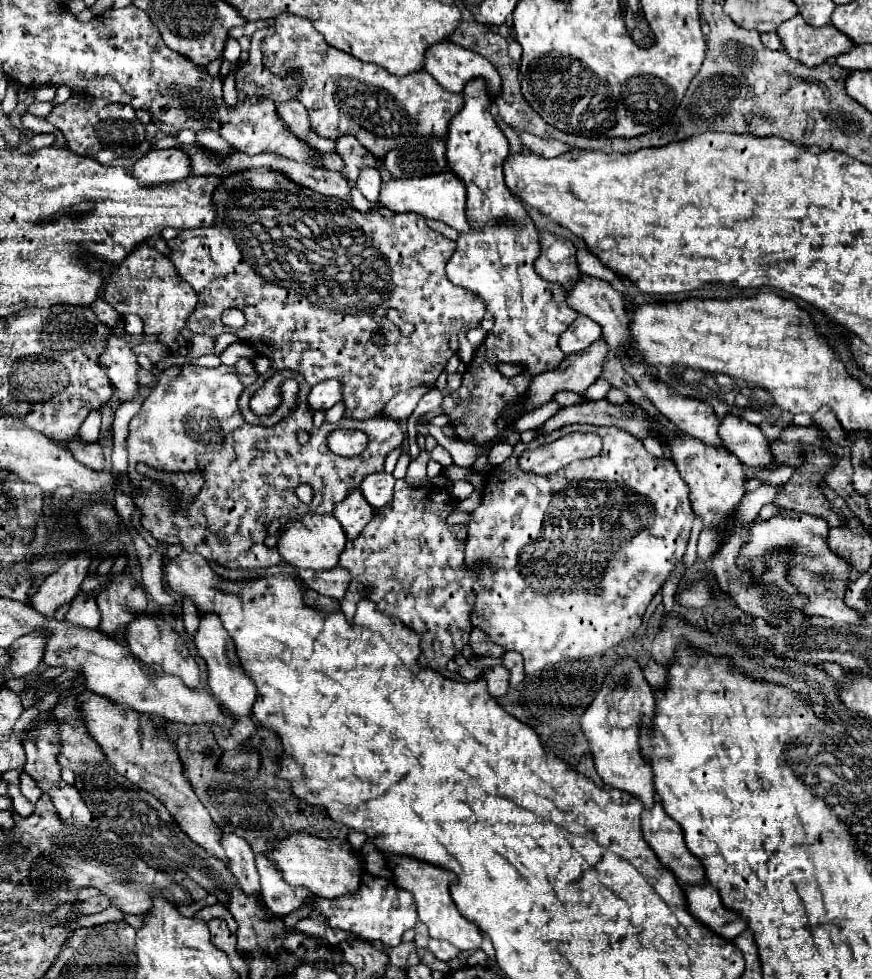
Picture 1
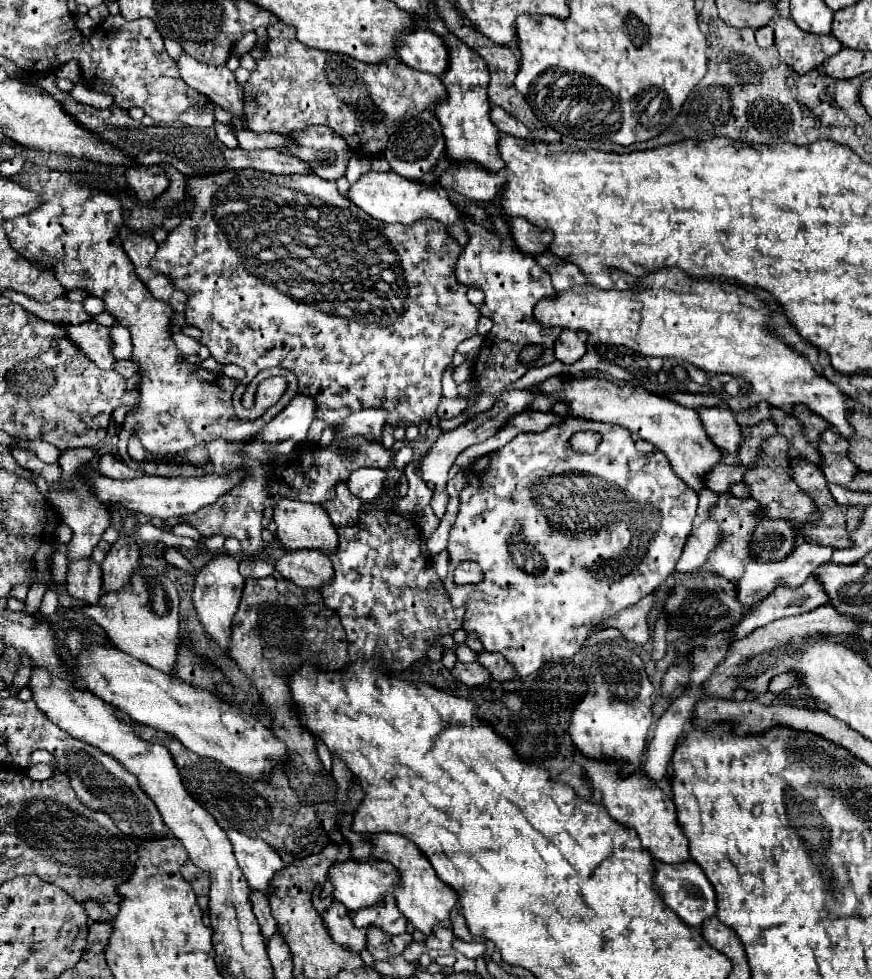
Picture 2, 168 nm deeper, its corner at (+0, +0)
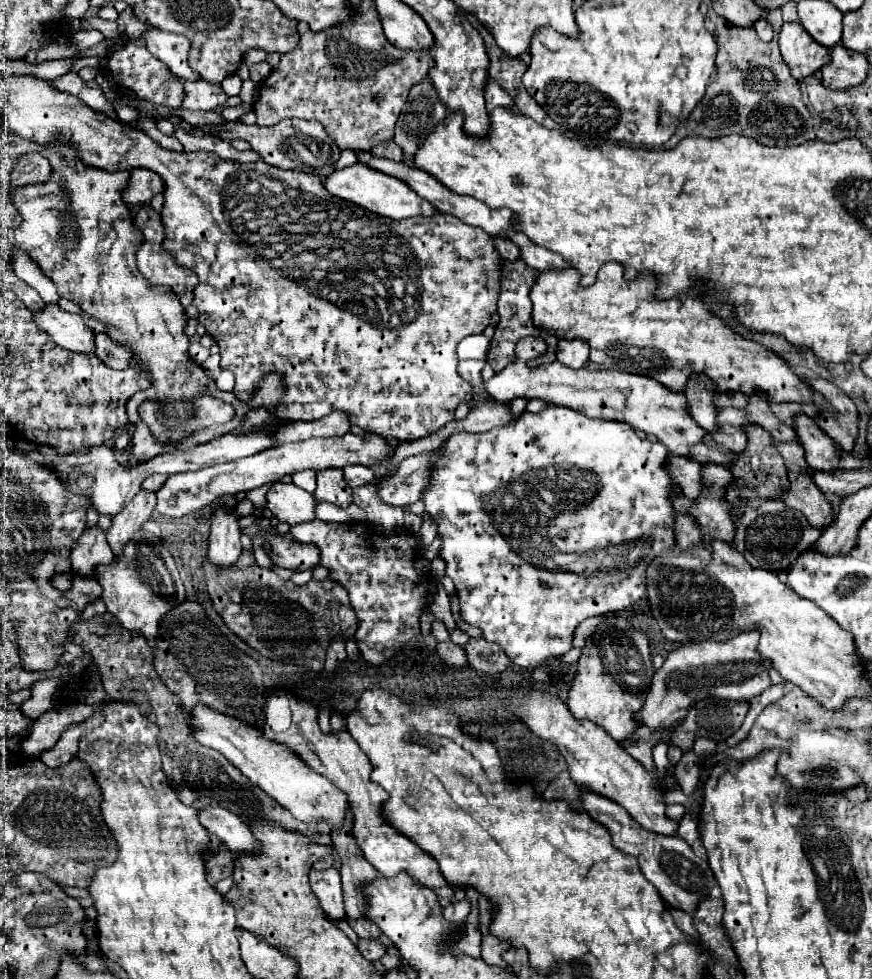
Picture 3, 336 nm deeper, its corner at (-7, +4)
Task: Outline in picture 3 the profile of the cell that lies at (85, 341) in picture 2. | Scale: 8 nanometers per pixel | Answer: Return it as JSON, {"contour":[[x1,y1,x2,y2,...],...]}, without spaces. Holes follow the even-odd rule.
{"contour":[[46,305,44,311,34,313,34,321,64,349,76,353,94,353,96,349,94,331,84,323,84,319,80,315,62,311,58,305]]}

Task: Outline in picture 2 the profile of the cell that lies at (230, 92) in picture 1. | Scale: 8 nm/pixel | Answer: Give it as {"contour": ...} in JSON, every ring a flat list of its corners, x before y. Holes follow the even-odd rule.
{"contour":[[215,123,215,127,217,127,217,137,227,145,227,147,231,147,231,149,237,149,239,145,237,145,237,139,235,139,235,131,233,131,233,127,231,125,223,125,223,123]]}

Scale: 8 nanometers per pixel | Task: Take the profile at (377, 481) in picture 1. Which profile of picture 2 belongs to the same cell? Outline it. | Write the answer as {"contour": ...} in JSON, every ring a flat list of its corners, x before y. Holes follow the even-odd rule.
{"contour":[[361,467,351,473,351,477,347,479,347,485,349,485,351,493,355,493,355,497,359,497,363,501,373,501,383,491,385,477,387,475,383,469]]}

